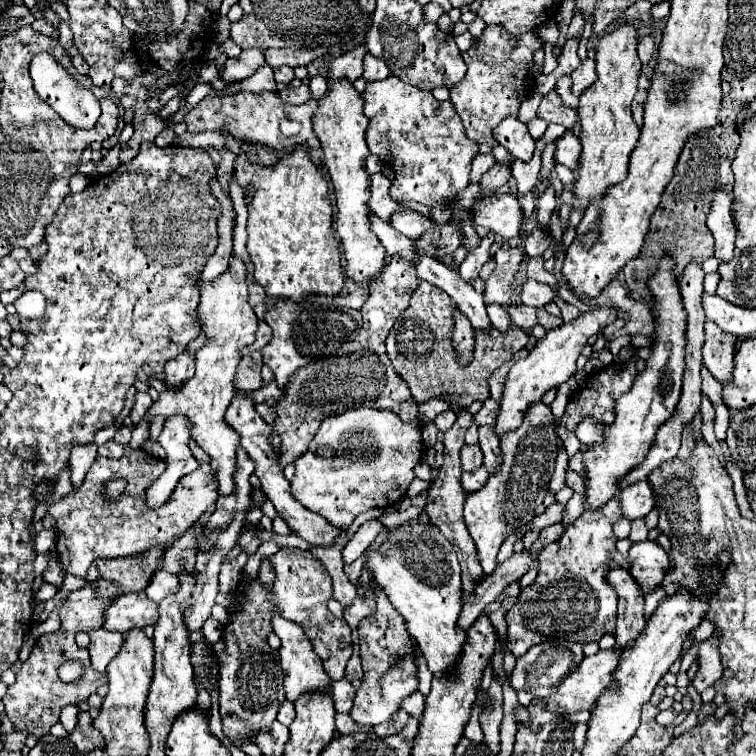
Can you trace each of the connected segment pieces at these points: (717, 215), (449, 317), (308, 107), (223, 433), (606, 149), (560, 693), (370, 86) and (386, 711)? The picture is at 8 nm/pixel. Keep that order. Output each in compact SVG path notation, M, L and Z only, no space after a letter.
M717 192L713 198L711 212L707 216L707 228L715 238L715 258L719 262L729 262L735 250L735 234L737 228L733 226L731 216L731 202L733 198L727 192Z
M421 280L411 296L409 308L401 314L387 336L387 356L393 364L393 370L397 370L397 374L407 382L417 402L441 398L449 404L469 406L475 400L487 400L487 378L493 374L493 370L511 360L517 350L529 344L529 334L525 330L517 330L515 326L511 326L507 332L499 332L493 326L489 326L489 330L475 330L475 348L471 362L461 366L457 362L457 352L453 350L451 340L455 312L457 304L449 298L449 294Z
M211 92L205 96L187 116L187 130L189 132L203 132L203 130L225 130L233 136L245 138L249 142L269 144L277 150L293 146L293 144L307 144L319 146L319 138L313 136L313 114L317 110L317 100L309 100L301 106L285 104L277 92L239 92L235 96L223 96L221 92Z
M237 256L229 260L229 268L215 282L201 282L201 302L197 308L201 328L209 342L195 354L197 370L195 376L181 386L181 390L163 390L159 400L153 402L145 418L133 426L133 436L129 446L141 450L145 440L149 440L151 422L157 416L169 418L175 414L185 414L193 422L193 440L211 456L211 468L215 470L215 478L219 484L219 494L229 496L235 494L235 470L237 470L237 448L241 438L237 438L237 430L225 422L225 410L229 408L231 398L235 396L235 374L237 366L243 358L243 350L253 344L257 330L257 316L253 308L247 304L247 282L245 282L245 264Z
M621 24L605 32L595 46L597 80L579 98L579 124L581 124L581 166L577 170L577 180L573 192L577 200L573 202L575 212L583 212L593 200L599 200L607 186L621 182L627 176L629 154L637 146L639 128L631 114L631 102L637 92L637 44L639 30L633 24Z
M599 650L595 656L585 656L579 670L575 670L573 674L569 674L569 678L563 680L563 684L559 686L559 690L555 694L551 694L547 698L547 708L553 712L563 712L563 714L571 714L571 712L581 712L581 710L593 710L593 706L597 704L597 698L601 698L601 694L605 690L617 690L617 684L613 680L613 670L617 670L619 666L619 658L621 658L623 650Z
M395 74L381 82L367 82L363 114L369 118L367 146L395 170L391 198L395 202L421 202L425 206L453 204L457 192L469 186L471 160L479 146L465 136L463 122L451 102L439 102L431 92L401 82Z
M371 586L371 594L375 596L377 610L375 614L363 618L359 622L359 640L361 640L361 662L365 676L361 678L361 688L357 690L357 698L353 702L351 718L363 726L375 726L379 722L387 722L399 708L401 702L417 692L417 642L405 630L405 620L393 610L389 598L381 586Z

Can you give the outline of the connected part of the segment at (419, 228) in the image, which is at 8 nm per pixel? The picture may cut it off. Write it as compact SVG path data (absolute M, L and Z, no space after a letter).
M401 210L401 212L393 214L389 224L411 240L417 240L423 232L427 232L435 226L435 222L431 218L427 218L419 212L413 212L413 210Z

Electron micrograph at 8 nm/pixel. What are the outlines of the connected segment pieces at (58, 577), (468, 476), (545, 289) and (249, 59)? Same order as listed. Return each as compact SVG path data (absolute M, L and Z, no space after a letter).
M51 556L51 558L49 558L47 568L45 568L45 572L43 572L43 580L45 580L45 582L51 582L51 584L55 584L55 586L61 586L61 584L63 584L63 570L61 570L61 566L59 566L57 556Z
M479 468L477 472L463 472L461 476L461 486L465 492L471 492L471 490L479 490L485 482L487 482L487 476L489 472L485 468Z
M531 278L523 284L521 300L523 300L523 304L525 304L525 306L543 308L543 306L545 306L545 304L549 304L553 298L555 298L555 292L553 292L547 284L535 282L535 280L531 280Z
M257 48L245 50L245 52L241 52L239 58L227 58L227 62L225 62L223 70L221 70L221 80L235 82L235 80L249 78L263 64L265 64L263 50L257 50Z

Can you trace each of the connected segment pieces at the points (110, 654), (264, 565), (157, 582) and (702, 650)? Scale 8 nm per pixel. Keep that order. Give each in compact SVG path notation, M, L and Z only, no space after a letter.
M95 628L89 632L89 656L91 656L91 666L99 674L105 674L107 664L115 658L115 654L123 646L123 636L119 632L109 632L105 628Z
M263 556L263 560L261 560L259 580L261 580L261 584L265 586L265 590L271 590L271 592L273 592L275 576L273 576L273 566L271 566L271 558L269 558L269 556Z
M159 570L159 572L153 574L149 586L145 588L145 594L147 594L153 602L161 602L165 596L177 592L177 588L179 588L179 578L173 576L173 574L169 574L169 572Z
M713 634L707 640L699 642L699 672L693 678L693 686L699 692L713 686L723 676L723 666L721 666L721 658L719 658L719 650L717 650L719 640L721 640L721 636Z

